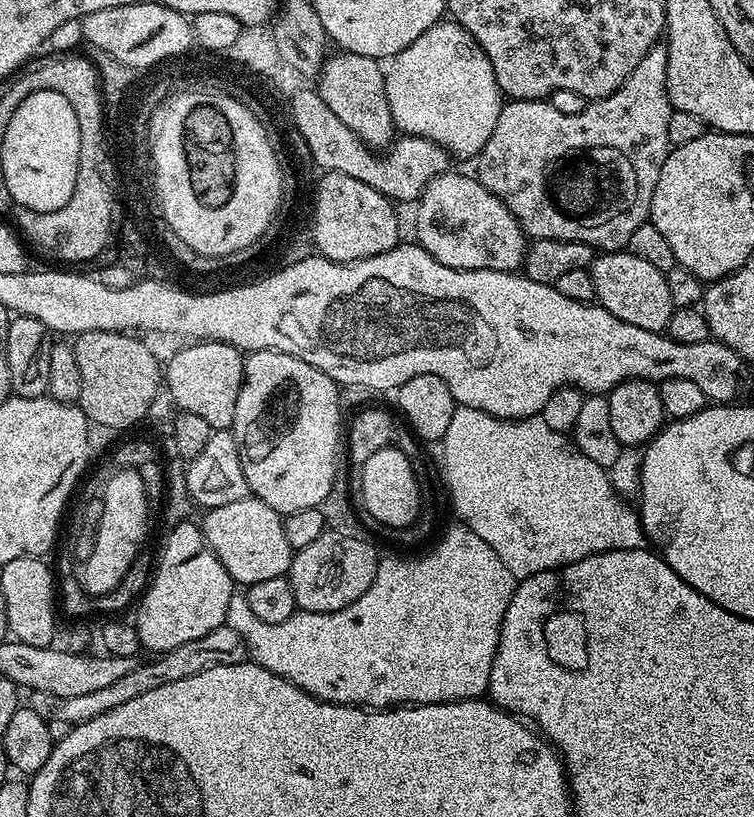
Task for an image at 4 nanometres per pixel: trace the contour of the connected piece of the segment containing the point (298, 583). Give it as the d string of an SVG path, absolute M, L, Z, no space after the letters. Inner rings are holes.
M325 530L318 538L314 538L314 542L310 542L310 546L295 549L287 577L292 584L299 611L342 610L366 594L370 582L374 582L378 552L364 543L361 538L346 538L346 534Z

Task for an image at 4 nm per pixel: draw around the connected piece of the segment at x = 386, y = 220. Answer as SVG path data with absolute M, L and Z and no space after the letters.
M327 172L321 177L312 215L314 245L319 255L348 263L382 254L401 243L400 220L387 196L350 175Z

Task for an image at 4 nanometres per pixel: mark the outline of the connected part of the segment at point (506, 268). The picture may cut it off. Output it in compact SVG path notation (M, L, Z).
M449 170L442 174L438 174L424 187L420 199L415 201L414 208L416 208L415 243L426 249L438 262L442 262L442 266L450 266L454 270L498 270L499 272L516 272L517 269L523 265L524 249L526 247L526 233L524 229L520 227L520 223L516 221L514 214L510 214L508 207L494 194L490 194L490 190L486 190L486 186L482 186L475 175L468 174L468 176L463 176L462 173L455 172L455 170Z

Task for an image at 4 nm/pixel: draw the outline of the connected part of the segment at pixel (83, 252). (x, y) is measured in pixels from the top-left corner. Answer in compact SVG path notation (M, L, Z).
M69 54L65 59L60 58L60 64L52 64L52 68L44 68L44 72L36 72L36 76L28 76L28 80L20 80L20 84L16 84L16 88L12 88L12 92L8 92L8 100L4 100L4 104L16 104L16 100L20 100L20 96L24 96L24 92L28 92L28 88L63 92L66 102L70 102L70 106L74 106L74 118L78 118L78 134L80 135L80 165L78 166L78 182L74 182L74 194L70 194L70 202L66 202L66 206L53 212L35 212L29 208L20 208L18 212L20 217L17 218L15 227L22 233L23 239L29 245L32 243L42 255L49 256L52 260L65 260L68 263L65 265L75 266L78 262L92 260L105 251L109 247L108 235L111 232L113 235L114 232L113 205L110 201L108 202L110 191L101 184L99 175L100 159L104 156L101 137L106 131L106 124L104 124L106 109L104 94L100 90L100 76L96 73L96 67L93 66L87 55Z

